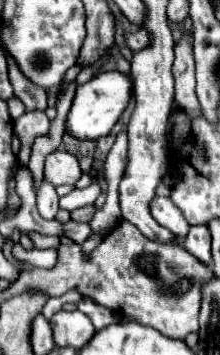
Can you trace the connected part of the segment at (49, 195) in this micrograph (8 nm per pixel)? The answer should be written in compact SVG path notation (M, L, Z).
M43 181L41 191L37 193L37 209L43 219L55 219L59 211L59 197L55 193L55 187L51 187L47 181Z

